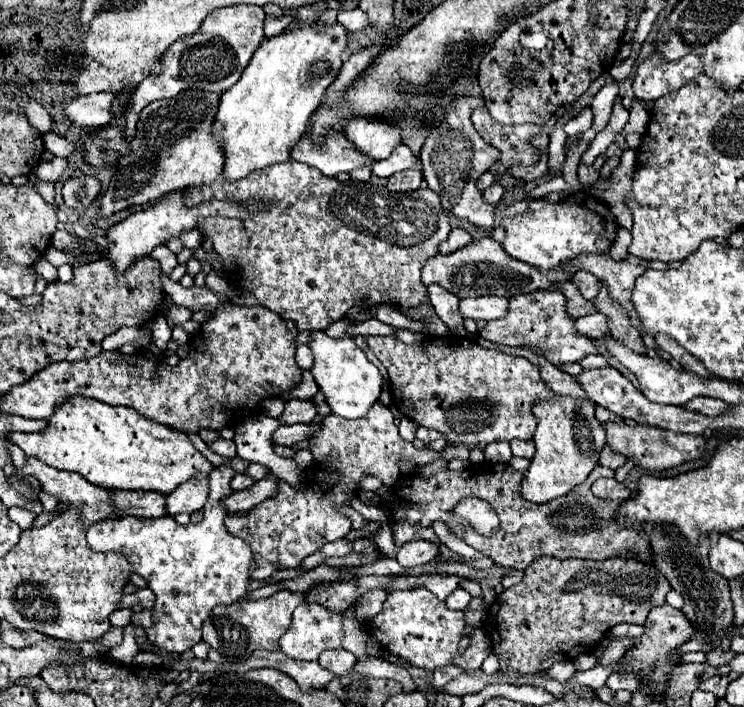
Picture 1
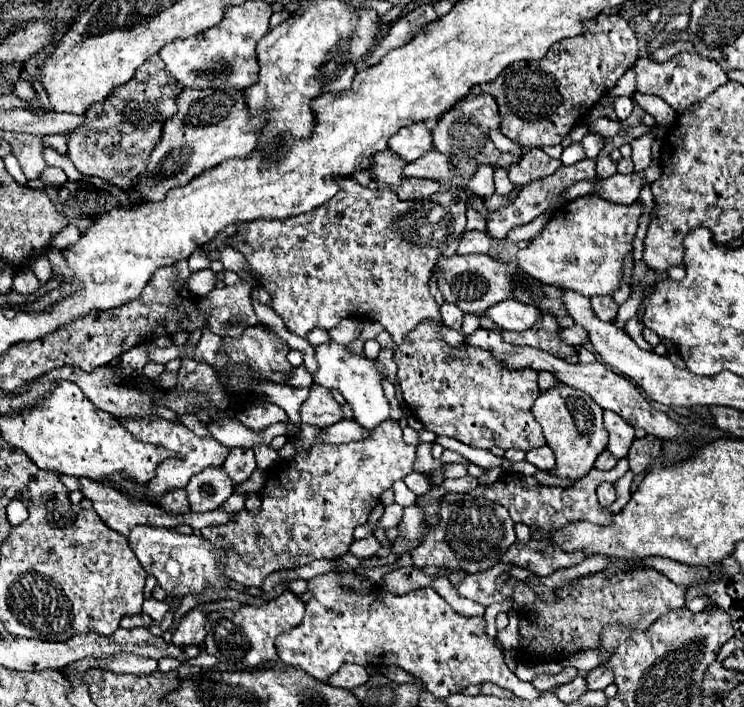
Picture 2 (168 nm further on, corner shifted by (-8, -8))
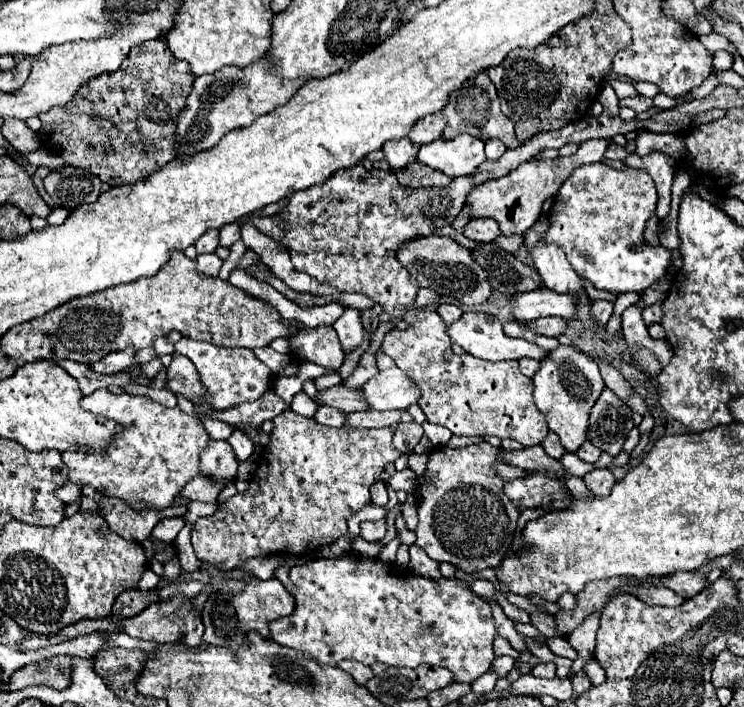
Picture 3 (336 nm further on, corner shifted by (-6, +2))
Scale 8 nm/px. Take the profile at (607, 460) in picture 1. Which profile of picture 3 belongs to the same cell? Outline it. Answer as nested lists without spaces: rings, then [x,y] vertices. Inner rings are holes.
[[[585,442],[585,444],[577,450],[577,456],[579,456],[581,460],[589,462],[589,464],[595,464],[595,462],[599,460],[599,456],[601,456],[601,450],[599,450],[597,446],[593,446],[591,442]]]

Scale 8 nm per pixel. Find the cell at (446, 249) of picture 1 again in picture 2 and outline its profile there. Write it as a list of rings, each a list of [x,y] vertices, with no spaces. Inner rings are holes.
[[[471,230],[471,232],[465,232],[461,236],[461,242],[459,242],[459,250],[457,254],[487,254],[491,248],[491,236],[487,232],[479,232],[479,230]]]

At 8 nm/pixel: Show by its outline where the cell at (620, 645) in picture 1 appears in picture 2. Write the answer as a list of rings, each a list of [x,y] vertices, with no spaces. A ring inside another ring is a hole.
[[[593,668],[589,674],[587,674],[587,678],[585,678],[585,682],[587,682],[587,688],[589,690],[605,690],[611,682],[613,682],[613,672],[609,670],[599,670],[599,668]]]

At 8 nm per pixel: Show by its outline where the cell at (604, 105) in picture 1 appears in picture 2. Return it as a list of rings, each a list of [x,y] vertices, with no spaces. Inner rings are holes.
[[[587,134],[585,136],[585,144],[581,144],[581,146],[583,146],[585,158],[597,158],[597,154],[601,150],[601,140],[595,134]]]

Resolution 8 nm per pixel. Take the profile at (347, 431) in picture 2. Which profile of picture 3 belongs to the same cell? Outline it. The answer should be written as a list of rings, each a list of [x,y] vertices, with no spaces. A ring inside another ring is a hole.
[[[353,412],[345,416],[345,426],[349,428],[383,428],[383,426],[395,426],[401,420],[401,412]]]

